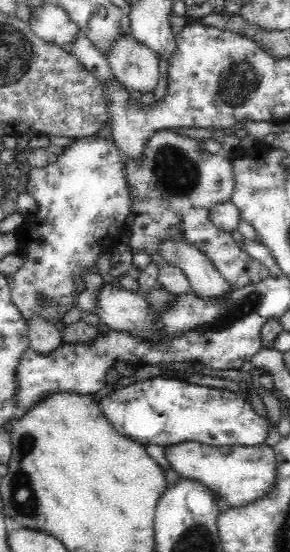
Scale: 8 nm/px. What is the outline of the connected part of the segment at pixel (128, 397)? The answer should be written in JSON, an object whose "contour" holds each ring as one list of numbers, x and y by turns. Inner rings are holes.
{"contour":[[166,375,152,377,110,392,100,400,100,407,105,418,118,434,138,443,160,445,164,448,189,441,209,446,255,446,263,444,269,433,269,421,260,417,254,411,252,404,237,393,223,388,190,385,178,379,166,379]]}

